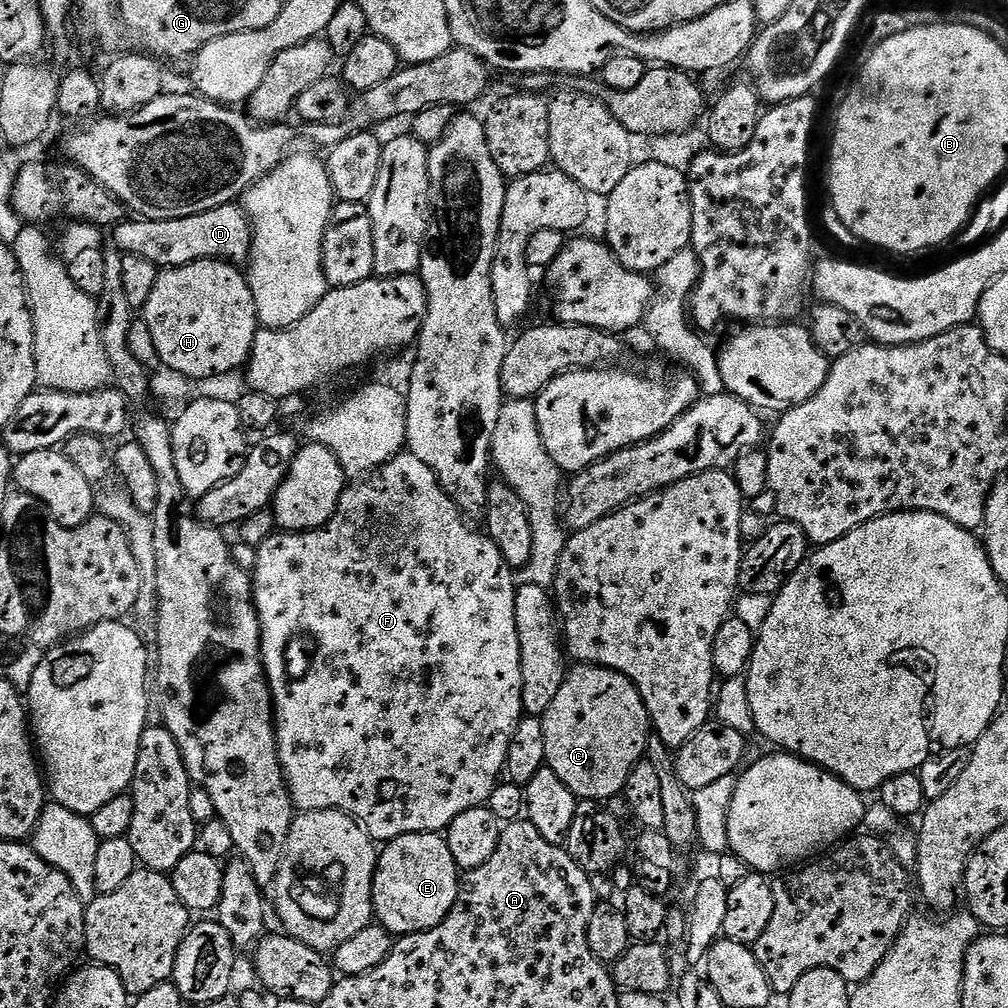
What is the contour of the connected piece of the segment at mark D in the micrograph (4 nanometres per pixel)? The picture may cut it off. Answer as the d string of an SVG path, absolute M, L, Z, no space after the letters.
M233 203L224 204L221 208L206 210L202 214L194 214L190 218L174 218L173 220L145 220L132 218L129 224L120 222L111 229L115 251L124 256L136 256L146 263L155 264L157 269L177 268L193 264L199 260L226 260L230 264L243 265L252 251L252 234L250 224L242 215L241 209Z

